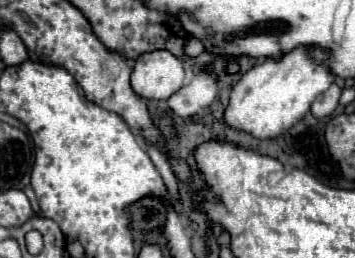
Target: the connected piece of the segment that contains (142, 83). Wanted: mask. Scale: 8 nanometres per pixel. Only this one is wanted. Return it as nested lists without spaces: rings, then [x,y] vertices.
[[[167,50],[145,52],[135,60],[131,86],[147,100],[169,100],[183,86],[183,62]]]

